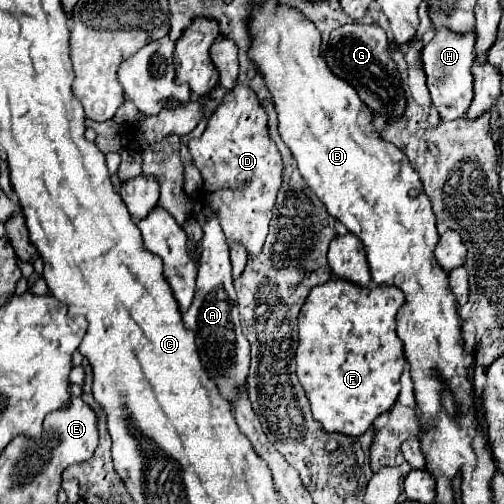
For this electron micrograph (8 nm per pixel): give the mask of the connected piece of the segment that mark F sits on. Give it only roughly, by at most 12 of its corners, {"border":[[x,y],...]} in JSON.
{"border":[[352,233],[312,289],[296,375],[328,433],[358,437],[400,395],[398,287],[368,287]]}

